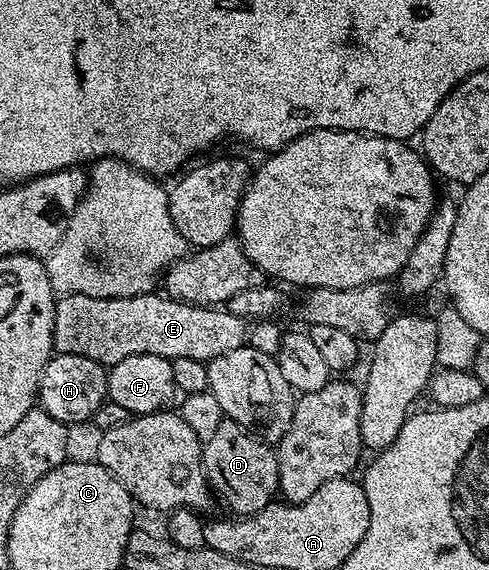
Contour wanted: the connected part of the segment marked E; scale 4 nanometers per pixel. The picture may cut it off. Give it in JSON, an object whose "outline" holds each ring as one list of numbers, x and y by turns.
{"outline":[[82,292,62,295,55,310,54,349,112,366,135,354,155,354,164,360,195,358,208,362,246,347,250,325,243,318,221,306,184,304,168,295,157,295,110,300,91,298]]}

